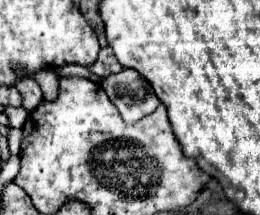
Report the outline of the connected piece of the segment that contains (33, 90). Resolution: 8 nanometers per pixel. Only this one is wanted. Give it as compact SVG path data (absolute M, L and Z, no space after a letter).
M24 78L24 80L20 80L20 84L16 84L16 88L18 88L18 92L20 92L22 98L24 98L22 108L28 110L28 112L32 112L32 110L44 100L44 98L42 98L42 90L40 90L40 86L36 84L34 78Z

